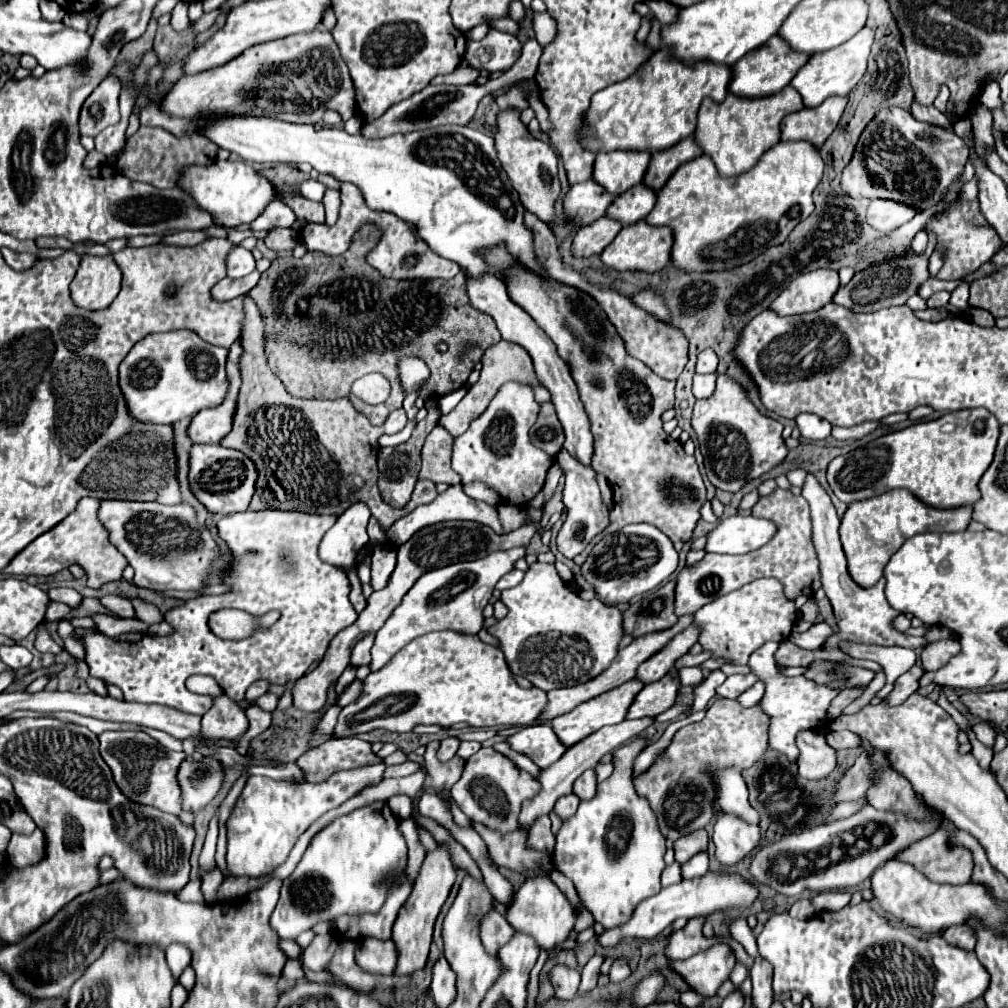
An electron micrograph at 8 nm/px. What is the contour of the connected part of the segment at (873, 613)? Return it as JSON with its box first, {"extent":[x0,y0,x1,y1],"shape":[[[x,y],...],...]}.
{"extent":[802,475,926,647],"shape":[[[814,475],[806,477],[806,485],[802,487],[802,497],[810,503],[812,511],[812,525],[814,525],[814,545],[816,553],[820,559],[820,573],[822,573],[822,587],[832,603],[836,621],[838,621],[838,633],[834,633],[824,647],[838,647],[838,641],[858,641],[858,643],[874,643],[874,645],[900,645],[900,647],[924,647],[926,641],[922,637],[908,637],[904,633],[898,633],[892,629],[892,619],[900,615],[894,611],[884,595],[884,585],[886,581],[880,579],[874,587],[860,587],[854,583],[846,569],[846,557],[842,551],[842,543],[838,537],[838,527],[840,527],[840,517],[836,515],[836,509],[828,497],[828,493],[822,489],[822,485],[816,481]]]}

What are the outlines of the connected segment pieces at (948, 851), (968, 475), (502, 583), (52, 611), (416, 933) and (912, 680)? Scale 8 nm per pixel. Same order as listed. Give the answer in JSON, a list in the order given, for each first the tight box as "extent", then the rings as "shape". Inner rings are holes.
[{"extent":[896,829,972,885],"shape":[[[936,829],[932,835],[900,851],[896,861],[910,863],[934,883],[962,885],[970,881],[972,855],[962,847],[948,847],[948,831]]]},{"extent":[828,409,1000,509],"shape":[[[968,409],[942,415],[934,421],[910,425],[902,431],[882,435],[868,445],[836,457],[828,465],[828,485],[844,503],[870,499],[878,493],[906,487],[920,501],[938,509],[974,505],[980,499],[978,481],[990,467],[1000,423],[986,409]],[[956,419],[968,421],[966,427],[956,425]]]},{"extent":[495,569,524,591],"shape":[[[512,569],[510,573],[506,573],[498,583],[496,583],[495,588],[504,591],[505,589],[510,589],[514,587],[514,585],[518,585],[520,581],[522,581],[522,577],[524,577],[524,573],[522,571],[518,571],[518,569]]]},{"extent":[45,601,70,621],"shape":[[[50,601],[45,613],[45,619],[50,621],[61,620],[70,612],[70,609],[66,604]]]},{"extent":[392,845,456,975],"shape":[[[438,845],[436,849],[428,851],[428,855],[426,855],[426,859],[418,871],[414,889],[412,889],[408,901],[404,903],[404,907],[400,909],[398,919],[394,923],[392,939],[398,947],[396,975],[410,975],[410,973],[414,973],[426,965],[436,917],[440,915],[440,909],[444,907],[454,881],[456,881],[456,869],[454,869],[454,863],[450,859],[448,849],[444,845]]]},{"extent":[886,667,924,705],"shape":[[[912,667],[910,671],[906,671],[904,675],[898,677],[898,681],[894,683],[894,691],[890,693],[890,697],[886,699],[890,705],[900,705],[906,701],[906,697],[910,697],[916,689],[918,689],[918,681],[924,675],[922,667]]]}]

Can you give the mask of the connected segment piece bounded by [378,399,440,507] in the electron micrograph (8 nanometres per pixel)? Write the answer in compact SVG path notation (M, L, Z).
M426 399L424 407L428 409L426 419L418 423L412 437L406 443L396 445L396 447L382 447L380 453L378 453L378 469L380 469L378 487L380 487L380 495L392 507L404 507L410 501L410 495L414 491L414 485L416 485L418 473L420 473L420 451L422 451L424 439L438 425L438 419L440 419L440 405L438 405L436 399Z

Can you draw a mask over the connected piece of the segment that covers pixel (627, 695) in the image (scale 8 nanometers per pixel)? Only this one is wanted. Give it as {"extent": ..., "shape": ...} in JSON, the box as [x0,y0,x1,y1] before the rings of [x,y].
{"extent":[552,677,644,747],"shape":[[[634,677],[634,679],[630,679],[626,685],[614,687],[614,689],[610,689],[610,691],[606,691],[606,693],[602,693],[602,695],[590,699],[590,701],[580,703],[580,705],[574,707],[570,713],[558,715],[556,719],[552,719],[552,729],[554,729],[554,733],[560,737],[560,741],[562,741],[566,747],[570,747],[572,743],[578,743],[580,739],[588,737],[590,733],[598,731],[598,729],[604,727],[604,725],[614,725],[614,723],[624,721],[624,719],[626,719],[626,713],[628,713],[628,707],[632,705],[634,697],[640,693],[642,687],[644,687],[644,685],[640,683],[640,679]]]}

